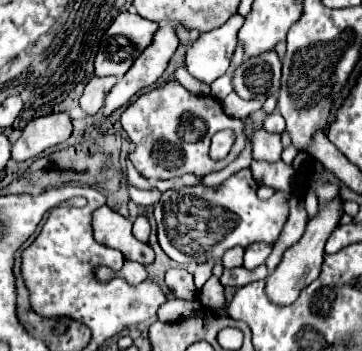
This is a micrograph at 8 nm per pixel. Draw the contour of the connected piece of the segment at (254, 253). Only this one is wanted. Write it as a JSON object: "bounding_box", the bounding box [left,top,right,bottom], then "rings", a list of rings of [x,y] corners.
{"bounding_box":[244,244,272,270],"rings":[[[254,244],[254,246],[248,246],[248,248],[246,248],[246,254],[244,254],[244,268],[254,270],[256,266],[264,264],[270,252],[272,252],[272,246],[268,246],[268,244]]]}

